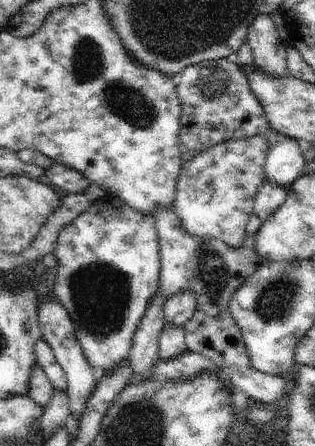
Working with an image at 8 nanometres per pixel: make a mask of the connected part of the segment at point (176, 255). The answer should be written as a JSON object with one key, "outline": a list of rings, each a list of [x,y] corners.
{"outline":[[[264,179],[254,200],[254,207],[246,226],[246,237],[242,238],[238,247],[225,245],[221,239],[214,236],[203,238],[192,235],[186,231],[172,204],[171,207],[157,205],[152,210],[152,215],[156,218],[161,255],[159,292],[169,298],[182,289],[189,289],[198,302],[195,314],[184,324],[187,350],[211,359],[243,395],[269,405],[282,404],[283,400],[286,402],[286,396],[293,388],[294,382],[285,382],[277,375],[262,373],[251,364],[242,332],[230,311],[230,300],[241,283],[263,264],[255,250],[257,231],[286,201],[287,195],[287,188]]]}

